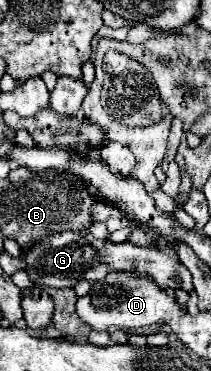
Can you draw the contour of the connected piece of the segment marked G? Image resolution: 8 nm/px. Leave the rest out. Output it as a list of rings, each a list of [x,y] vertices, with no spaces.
[[[52,234],[42,244],[36,244],[32,252],[22,254],[22,260],[28,264],[28,276],[36,286],[52,286],[52,288],[74,288],[76,282],[82,278],[88,282],[104,280],[108,272],[124,270],[124,266],[130,266],[130,270],[136,270],[142,278],[152,278],[162,290],[176,292],[178,288],[192,292],[192,276],[188,268],[184,268],[176,254],[164,254],[154,246],[134,246],[132,242],[100,242],[92,234]]]

